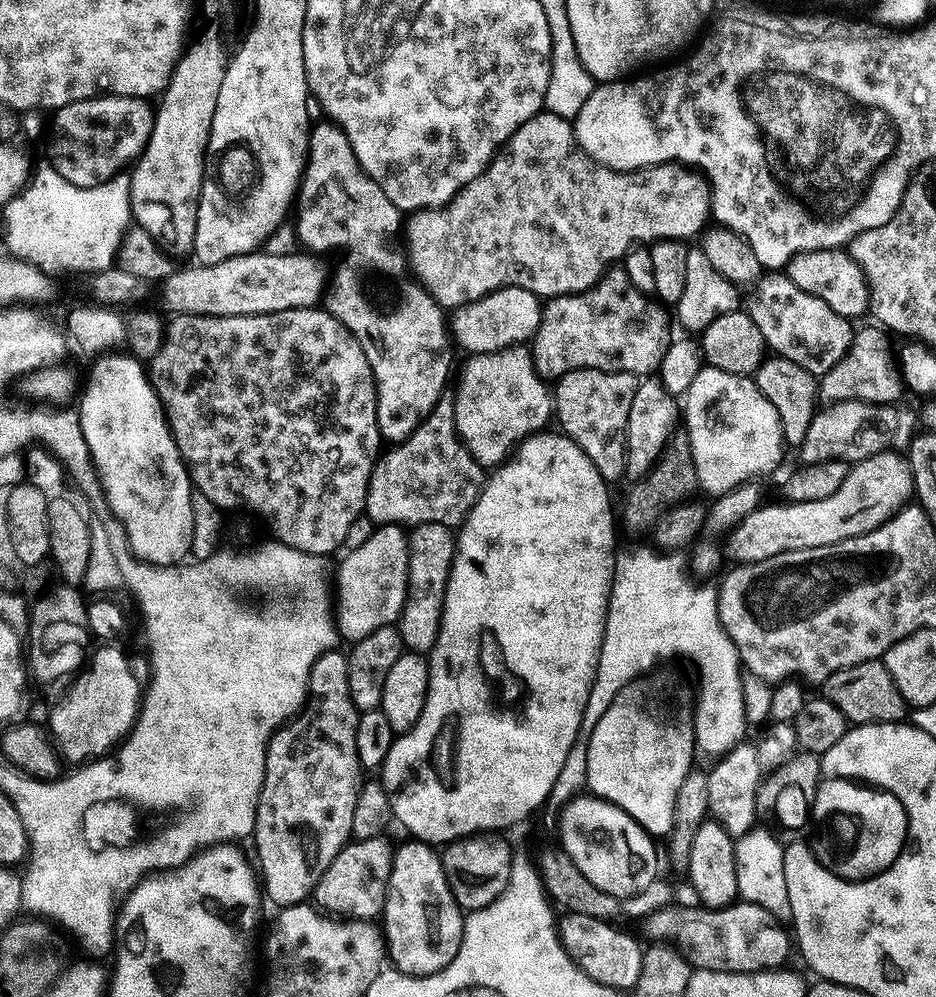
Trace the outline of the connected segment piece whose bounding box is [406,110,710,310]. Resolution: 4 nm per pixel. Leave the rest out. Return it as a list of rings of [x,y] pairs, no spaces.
[[[541,110],[536,113],[534,118],[530,118],[526,122],[522,122],[522,126],[518,126],[518,130],[514,130],[514,134],[508,140],[508,143],[504,145],[502,151],[488,163],[486,170],[482,170],[482,174],[478,174],[478,178],[474,178],[470,183],[467,184],[464,189],[454,197],[454,199],[445,204],[443,208],[428,208],[419,212],[411,213],[406,220],[406,236],[408,232],[408,260],[407,263],[412,263],[411,271],[415,274],[415,277],[420,281],[421,284],[427,288],[429,294],[433,296],[436,301],[440,303],[441,308],[445,310],[455,310],[463,308],[466,304],[473,304],[474,301],[480,300],[484,296],[490,295],[492,292],[496,292],[500,288],[521,288],[522,290],[530,290],[538,297],[551,298],[553,296],[572,296],[575,292],[586,292],[595,289],[596,283],[600,281],[600,277],[608,271],[609,268],[613,267],[617,262],[623,261],[624,257],[628,255],[637,246],[648,246],[653,242],[661,241],[677,241],[677,242],[688,242],[691,236],[699,237],[701,233],[705,231],[706,225],[710,220],[710,189],[703,179],[691,176],[691,171],[688,171],[685,167],[679,166],[678,164],[654,164],[651,168],[642,168],[635,172],[618,172],[614,168],[607,168],[606,165],[598,163],[594,158],[590,158],[587,154],[582,151],[579,144],[576,142],[576,133],[573,125],[569,121],[564,120],[558,114],[549,112],[547,110]]]

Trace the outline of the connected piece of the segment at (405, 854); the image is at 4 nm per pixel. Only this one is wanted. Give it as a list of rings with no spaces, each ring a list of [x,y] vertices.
[[[408,838],[405,841],[401,848],[397,847],[392,853],[392,869],[382,913],[382,935],[386,941],[387,955],[396,963],[393,964],[395,971],[405,972],[408,976],[429,976],[452,963],[454,954],[458,954],[460,943],[466,939],[466,916],[456,904],[446,882],[441,853],[422,840]]]

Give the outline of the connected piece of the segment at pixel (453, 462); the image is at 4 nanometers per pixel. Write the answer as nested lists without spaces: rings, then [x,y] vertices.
[[[441,395],[432,407],[432,411],[416,427],[405,440],[393,443],[392,448],[381,451],[368,483],[368,493],[364,503],[364,515],[373,525],[399,524],[415,526],[418,524],[441,524],[453,530],[459,529],[468,517],[473,506],[480,498],[486,483],[485,469],[480,467],[468,448],[460,441],[456,433],[456,415],[454,414],[455,399],[451,395]]]

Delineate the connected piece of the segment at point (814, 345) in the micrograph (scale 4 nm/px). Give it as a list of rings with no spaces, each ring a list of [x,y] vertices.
[[[786,274],[761,275],[752,291],[752,301],[746,304],[746,311],[761,330],[765,345],[775,355],[802,366],[802,370],[819,378],[825,376],[850,350],[853,321],[842,314],[834,314],[822,298],[814,298],[814,294],[806,294],[806,290],[798,290]]]

